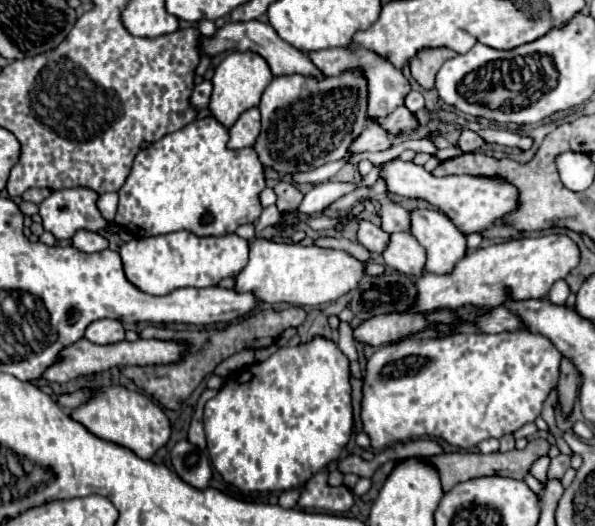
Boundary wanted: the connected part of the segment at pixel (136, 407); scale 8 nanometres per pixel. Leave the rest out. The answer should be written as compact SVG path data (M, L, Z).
M122 385L104 387L104 389L100 387L94 393L94 397L88 403L74 409L70 417L82 423L96 437L128 447L142 459L152 459L152 455L160 447L164 447L166 441L170 439L170 421L162 413L162 409L154 401L150 401L146 395L128 391Z

